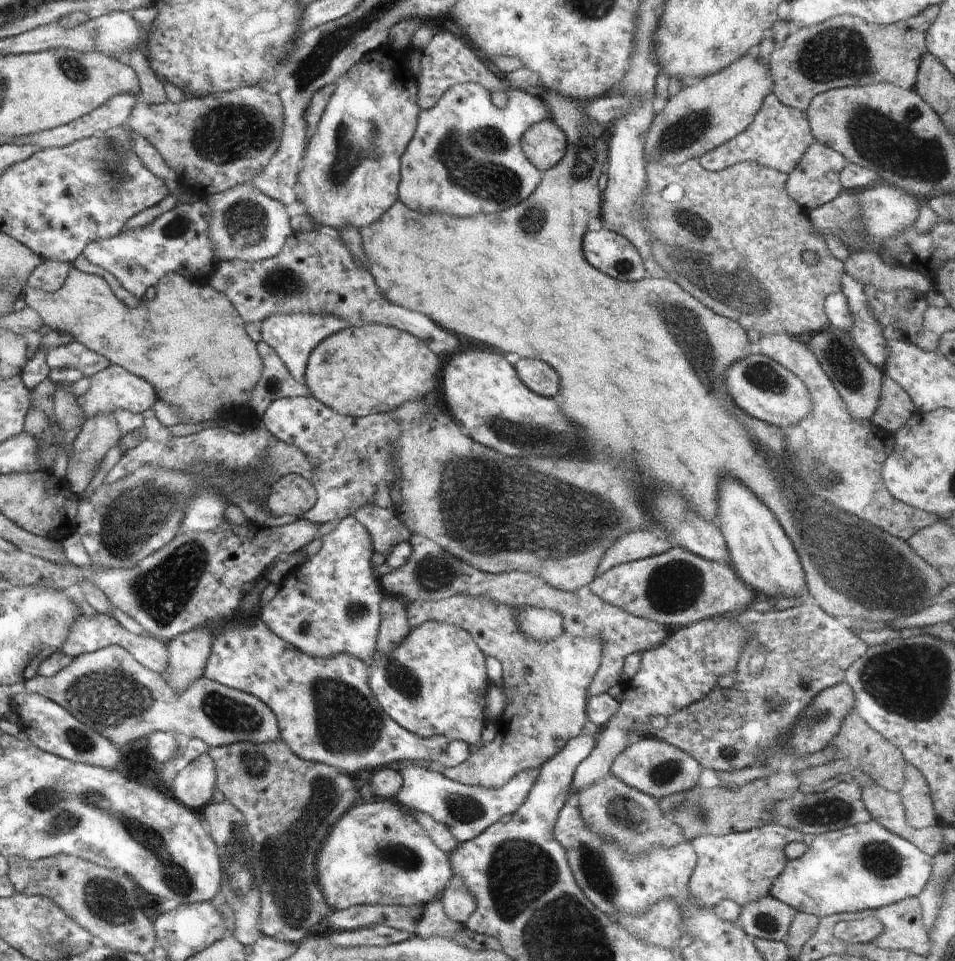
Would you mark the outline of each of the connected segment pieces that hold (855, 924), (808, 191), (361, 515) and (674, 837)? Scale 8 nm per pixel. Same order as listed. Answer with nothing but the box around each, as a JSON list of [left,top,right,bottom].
[[833,917,883,944],[785,143,849,212],[352,503,411,554],[575,774,685,855]]

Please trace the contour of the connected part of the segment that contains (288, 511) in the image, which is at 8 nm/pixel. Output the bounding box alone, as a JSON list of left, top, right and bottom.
[265,473,317,517]

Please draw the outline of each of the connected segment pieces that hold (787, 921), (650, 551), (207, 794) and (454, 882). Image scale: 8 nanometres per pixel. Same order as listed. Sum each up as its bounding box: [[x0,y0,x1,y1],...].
[[739,894,797,941],[595,531,674,576],[169,753,215,812],[440,873,476,924]]

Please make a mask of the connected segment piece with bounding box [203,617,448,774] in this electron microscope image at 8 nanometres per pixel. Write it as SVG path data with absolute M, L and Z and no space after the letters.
M236 618L236 620L230 619L222 623L220 628L215 630L213 647L210 656L208 657L203 676L208 680L219 682L224 686L238 689L248 694L258 697L258 700L261 700L268 708L272 709L274 715L276 715L278 728L280 729L280 736L286 745L289 746L290 750L300 758L303 758L305 761L319 762L332 768L337 768L339 771L343 771L347 774L352 774L352 772L366 772L366 770L375 771L382 767L393 766L402 764L406 761L446 761L446 738L444 735L436 735L425 739L419 737L418 735L412 734L407 730L404 730L393 718L390 718L381 708L377 698L374 696L372 690L370 690L369 685L369 674L370 666L357 658L354 658L350 655L335 655L334 657L320 658L320 657L311 657L310 655L300 652L297 648L294 648L290 643L284 642L283 638L280 638L275 632L272 632L266 623L260 618L252 618L250 621L246 621L245 618L241 620Z

